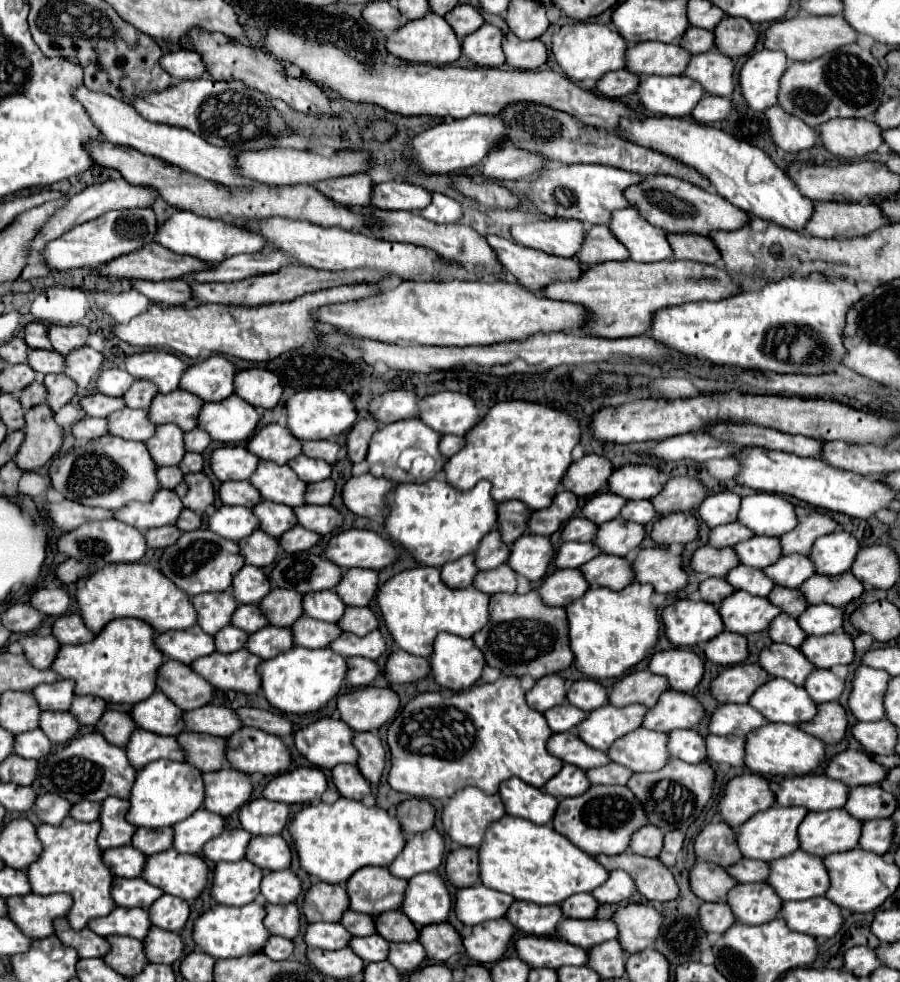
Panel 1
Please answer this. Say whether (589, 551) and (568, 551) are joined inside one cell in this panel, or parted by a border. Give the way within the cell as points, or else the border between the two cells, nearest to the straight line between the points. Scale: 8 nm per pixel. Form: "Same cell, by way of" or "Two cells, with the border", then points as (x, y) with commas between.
Same cell, by way of (579, 549)

